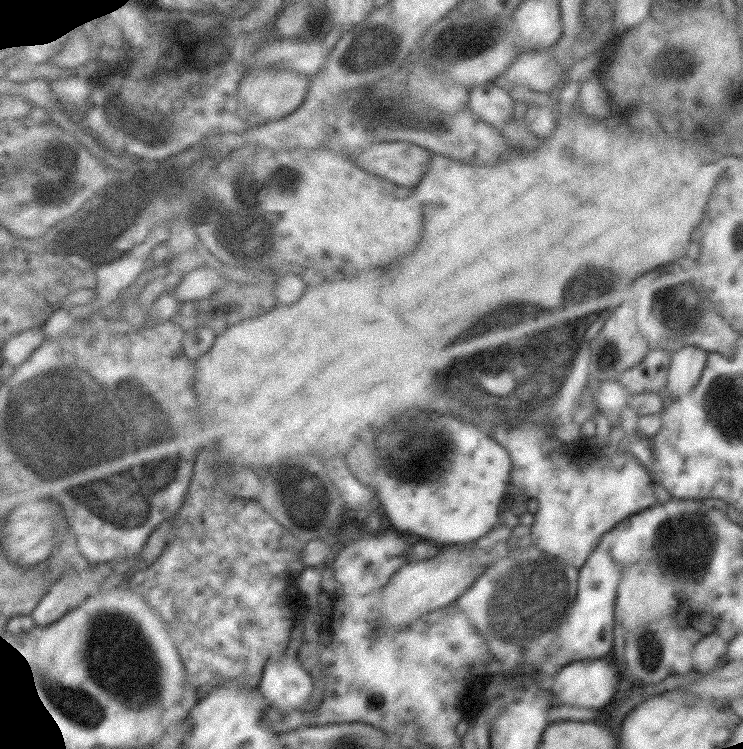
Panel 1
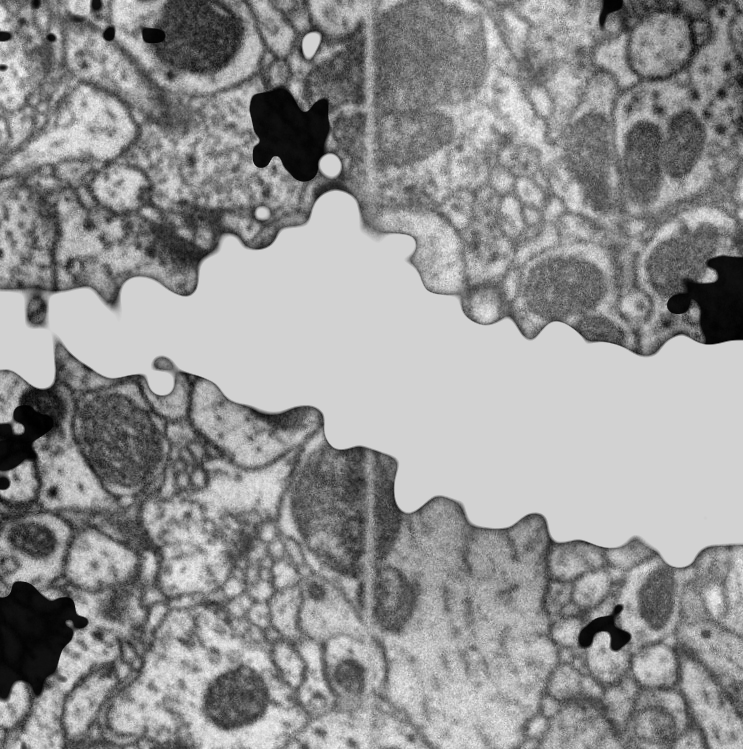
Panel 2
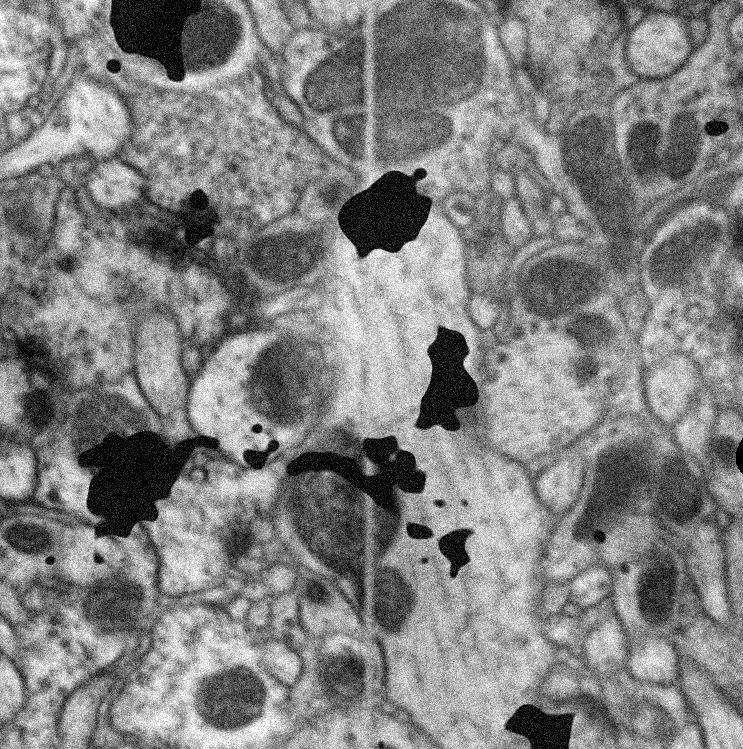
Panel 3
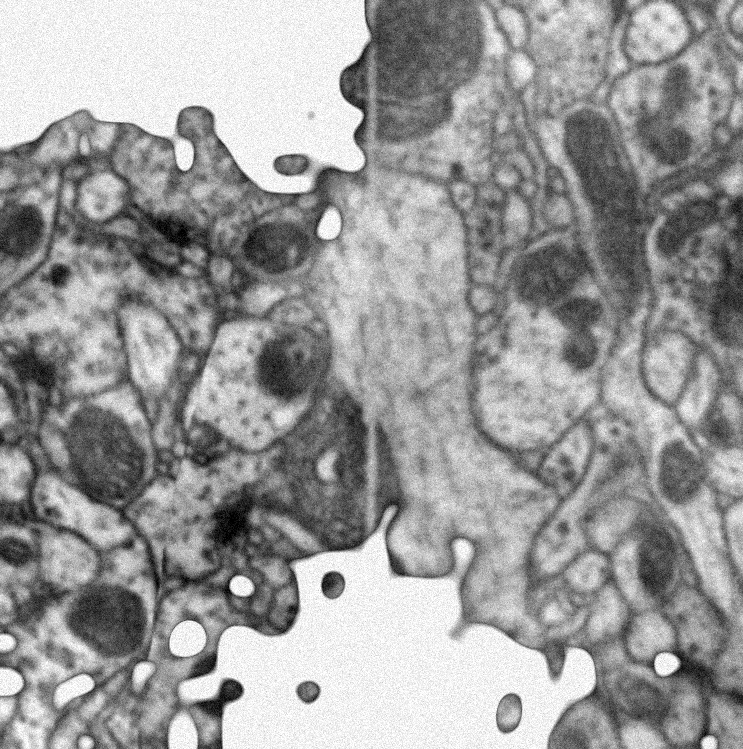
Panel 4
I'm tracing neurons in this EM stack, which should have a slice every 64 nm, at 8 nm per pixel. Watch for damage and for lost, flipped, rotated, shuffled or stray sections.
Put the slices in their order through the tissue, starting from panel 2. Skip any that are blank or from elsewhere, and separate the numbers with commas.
2, 3, 1, 4

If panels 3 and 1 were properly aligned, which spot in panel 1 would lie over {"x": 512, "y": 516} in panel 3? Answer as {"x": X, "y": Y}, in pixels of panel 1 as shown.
{"x": 473, "y": 195}

